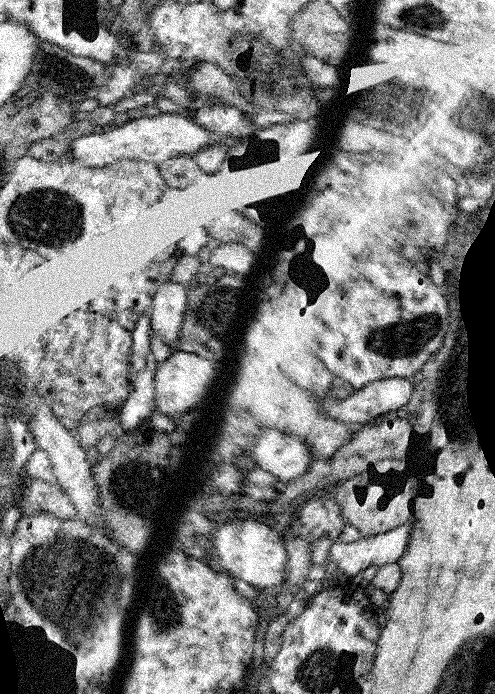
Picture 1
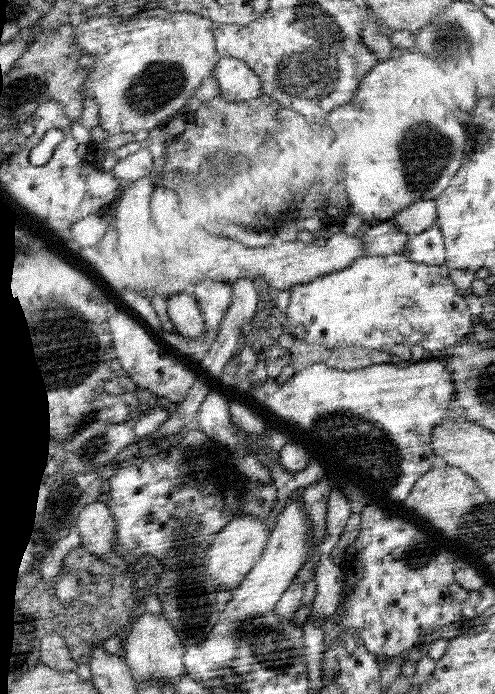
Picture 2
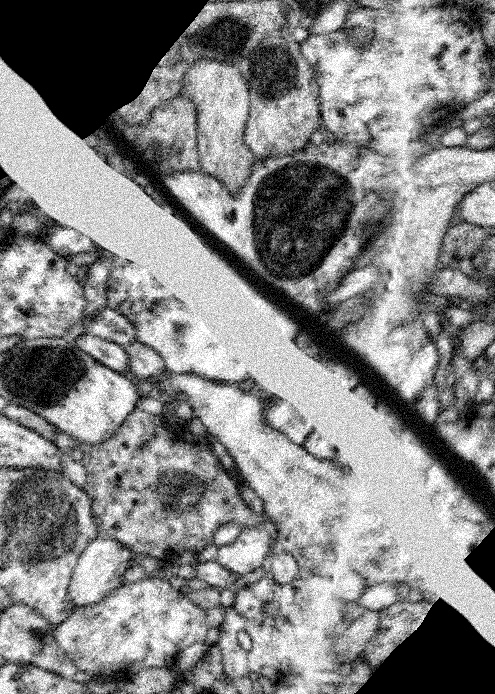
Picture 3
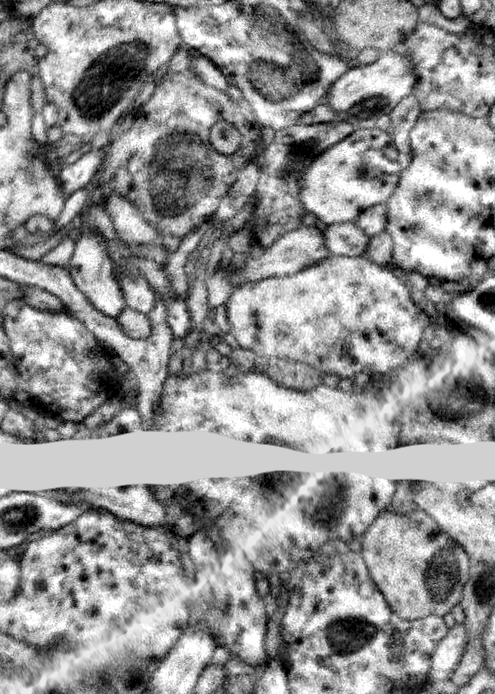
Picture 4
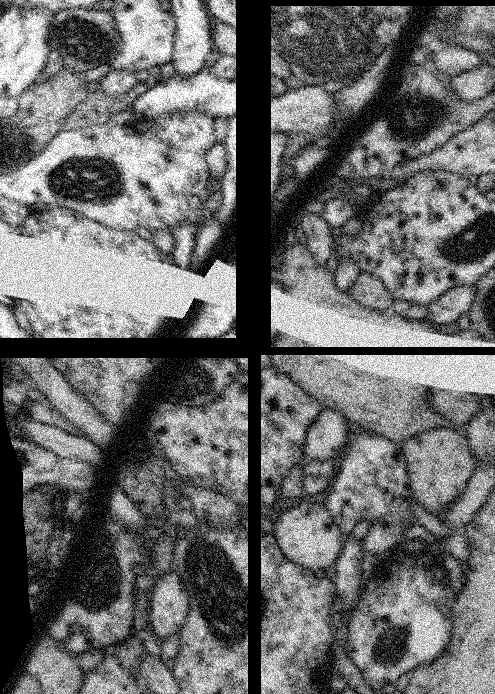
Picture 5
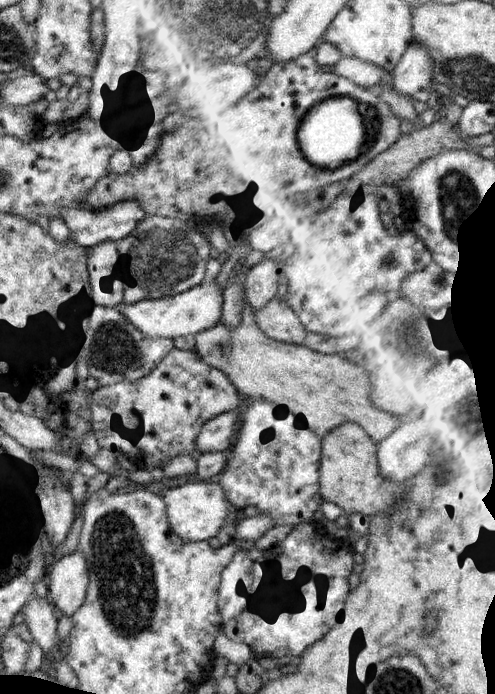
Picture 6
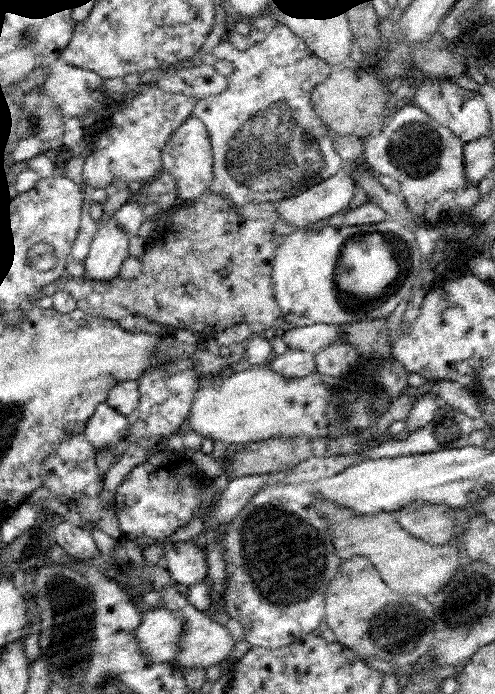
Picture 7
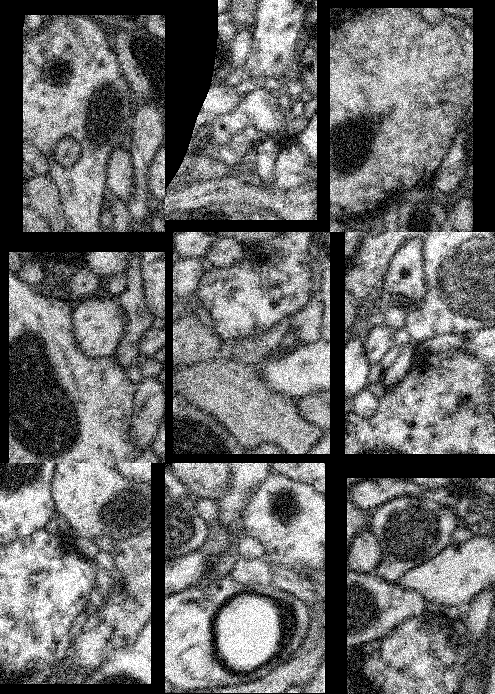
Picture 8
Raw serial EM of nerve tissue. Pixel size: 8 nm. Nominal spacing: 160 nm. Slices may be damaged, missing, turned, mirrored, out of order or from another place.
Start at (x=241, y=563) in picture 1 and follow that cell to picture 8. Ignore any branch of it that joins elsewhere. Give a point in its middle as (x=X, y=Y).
(x=100, y=322)

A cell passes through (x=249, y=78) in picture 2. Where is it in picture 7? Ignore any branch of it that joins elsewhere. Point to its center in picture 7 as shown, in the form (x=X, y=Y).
(x=188, y=156)

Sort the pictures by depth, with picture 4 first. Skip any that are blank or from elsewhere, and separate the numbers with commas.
4, 2, 3, 7, 8, 6, 5, 1

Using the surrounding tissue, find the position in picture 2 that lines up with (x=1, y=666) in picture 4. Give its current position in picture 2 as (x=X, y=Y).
(x=84, y=595)

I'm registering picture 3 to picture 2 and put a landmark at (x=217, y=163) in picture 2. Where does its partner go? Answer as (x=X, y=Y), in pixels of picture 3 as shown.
(x=174, y=517)

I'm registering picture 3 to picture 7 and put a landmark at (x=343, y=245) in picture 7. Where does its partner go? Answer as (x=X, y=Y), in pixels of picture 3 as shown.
(x=49, y=407)

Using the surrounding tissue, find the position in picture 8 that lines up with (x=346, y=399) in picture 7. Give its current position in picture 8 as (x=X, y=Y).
(x=247, y=293)

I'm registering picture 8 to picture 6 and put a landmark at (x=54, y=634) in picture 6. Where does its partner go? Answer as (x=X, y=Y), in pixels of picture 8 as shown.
(x=152, y=207)

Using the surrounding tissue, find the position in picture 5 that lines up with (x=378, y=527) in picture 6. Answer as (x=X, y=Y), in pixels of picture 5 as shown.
(x=480, y=541)

